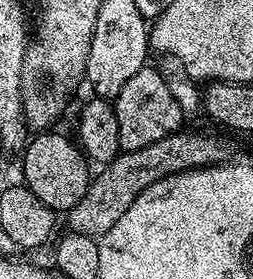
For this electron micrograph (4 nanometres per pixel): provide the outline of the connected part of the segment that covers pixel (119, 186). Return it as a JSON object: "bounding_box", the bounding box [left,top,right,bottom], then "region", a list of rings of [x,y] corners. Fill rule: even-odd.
{"bounding_box":[66,131,228,238],"region":[[[180,131],[165,139],[157,139],[157,143],[149,143],[149,147],[141,147],[137,151],[120,152],[108,165],[102,166],[92,176],[91,186],[85,191],[81,203],[66,210],[67,229],[72,233],[80,233],[86,237],[100,238],[145,191],[145,187],[153,187],[161,179],[174,173],[184,173],[190,169],[206,169],[209,165],[222,165],[228,160],[227,145],[219,137],[211,133],[187,133]]]}

